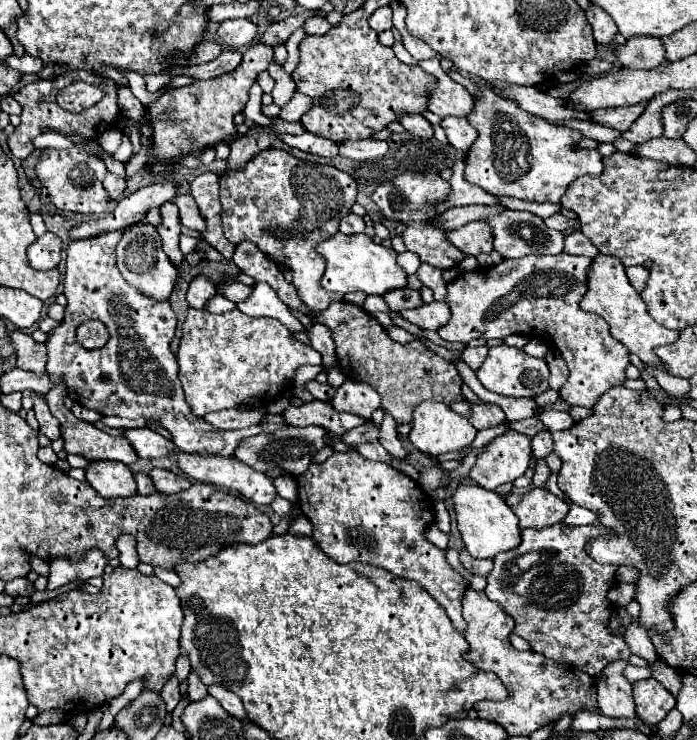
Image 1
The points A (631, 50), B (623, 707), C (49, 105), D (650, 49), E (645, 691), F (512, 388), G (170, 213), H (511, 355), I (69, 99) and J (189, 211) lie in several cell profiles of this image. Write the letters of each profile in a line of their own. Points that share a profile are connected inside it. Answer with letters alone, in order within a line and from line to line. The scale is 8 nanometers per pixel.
A D
B
C
E
F H
G
I
J

